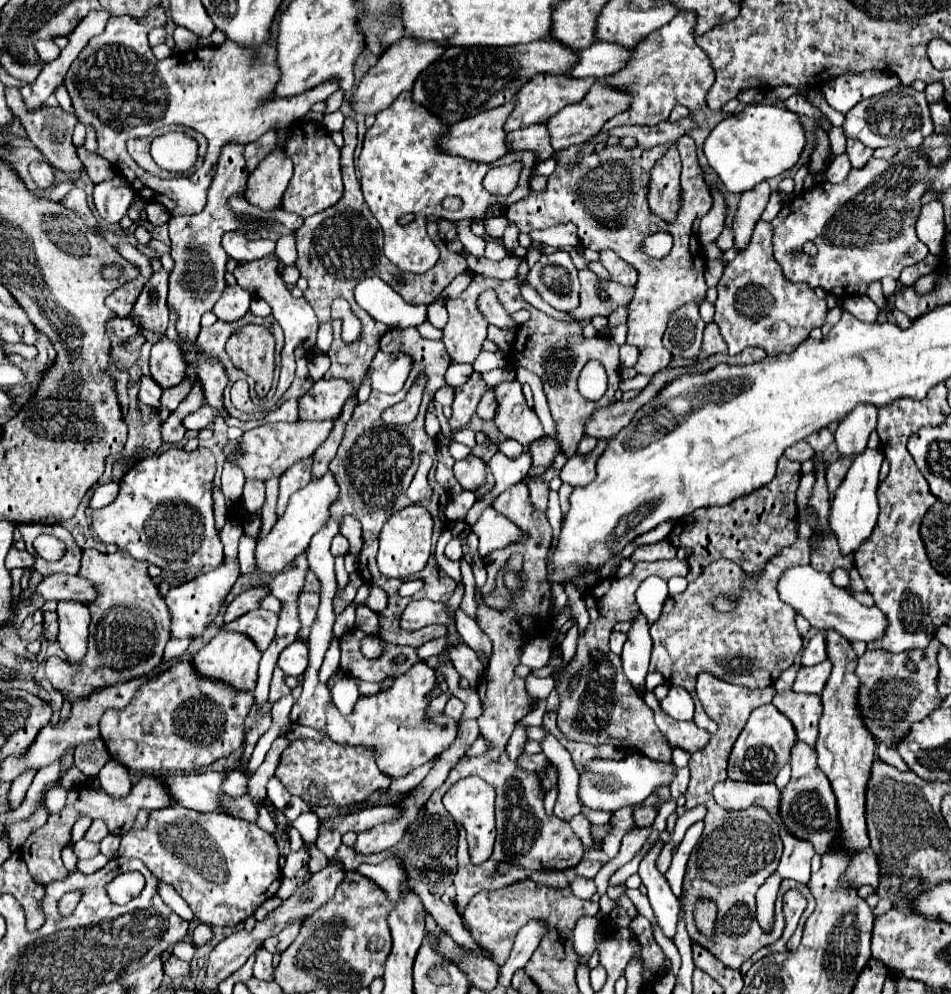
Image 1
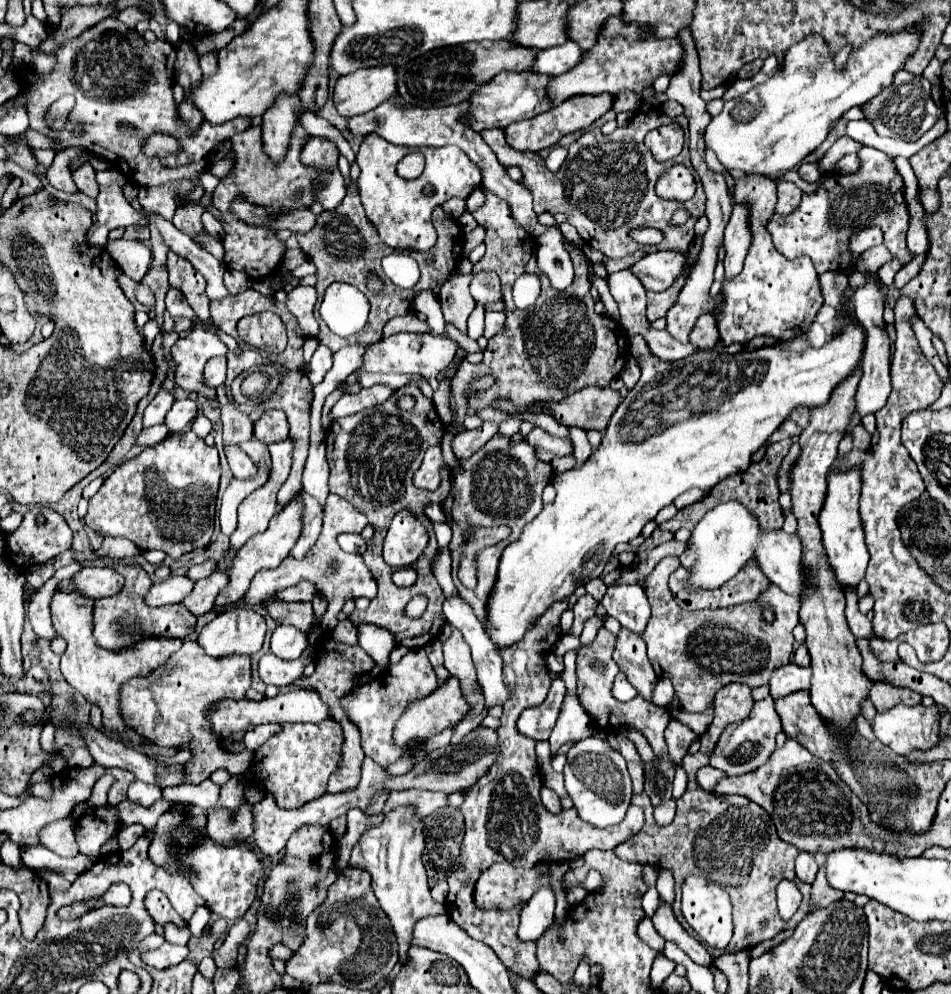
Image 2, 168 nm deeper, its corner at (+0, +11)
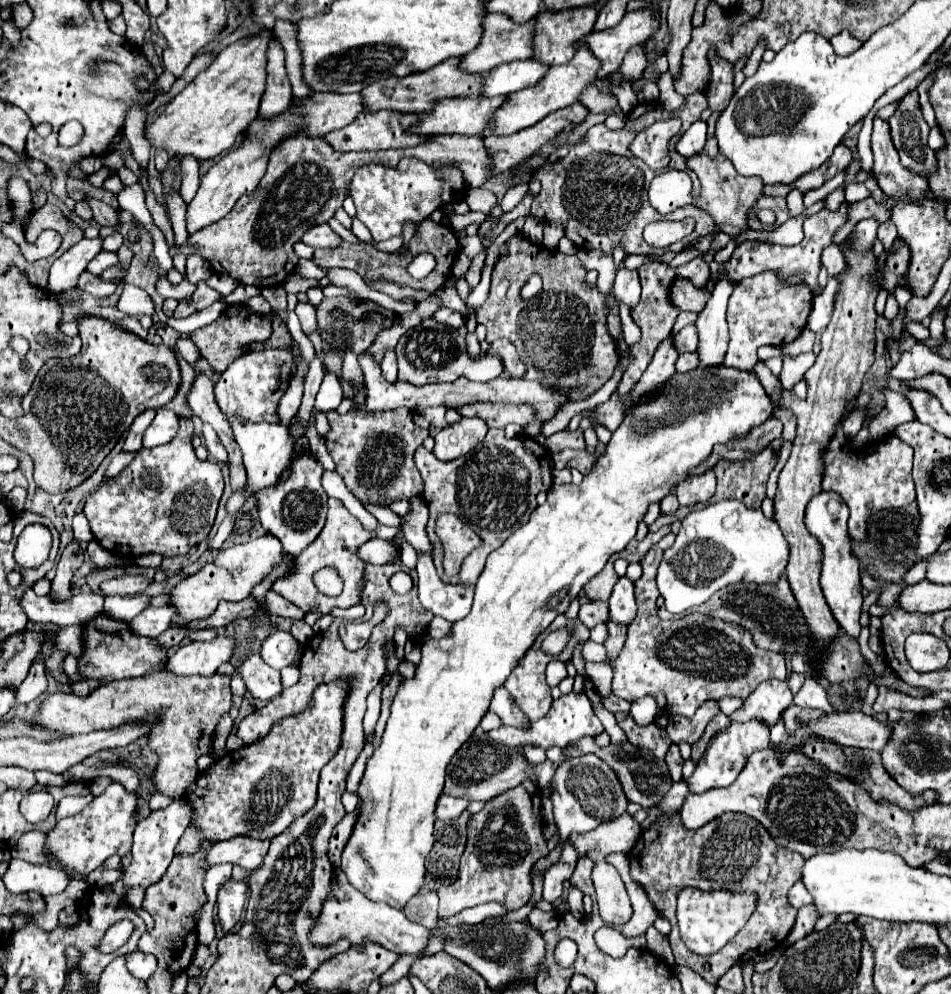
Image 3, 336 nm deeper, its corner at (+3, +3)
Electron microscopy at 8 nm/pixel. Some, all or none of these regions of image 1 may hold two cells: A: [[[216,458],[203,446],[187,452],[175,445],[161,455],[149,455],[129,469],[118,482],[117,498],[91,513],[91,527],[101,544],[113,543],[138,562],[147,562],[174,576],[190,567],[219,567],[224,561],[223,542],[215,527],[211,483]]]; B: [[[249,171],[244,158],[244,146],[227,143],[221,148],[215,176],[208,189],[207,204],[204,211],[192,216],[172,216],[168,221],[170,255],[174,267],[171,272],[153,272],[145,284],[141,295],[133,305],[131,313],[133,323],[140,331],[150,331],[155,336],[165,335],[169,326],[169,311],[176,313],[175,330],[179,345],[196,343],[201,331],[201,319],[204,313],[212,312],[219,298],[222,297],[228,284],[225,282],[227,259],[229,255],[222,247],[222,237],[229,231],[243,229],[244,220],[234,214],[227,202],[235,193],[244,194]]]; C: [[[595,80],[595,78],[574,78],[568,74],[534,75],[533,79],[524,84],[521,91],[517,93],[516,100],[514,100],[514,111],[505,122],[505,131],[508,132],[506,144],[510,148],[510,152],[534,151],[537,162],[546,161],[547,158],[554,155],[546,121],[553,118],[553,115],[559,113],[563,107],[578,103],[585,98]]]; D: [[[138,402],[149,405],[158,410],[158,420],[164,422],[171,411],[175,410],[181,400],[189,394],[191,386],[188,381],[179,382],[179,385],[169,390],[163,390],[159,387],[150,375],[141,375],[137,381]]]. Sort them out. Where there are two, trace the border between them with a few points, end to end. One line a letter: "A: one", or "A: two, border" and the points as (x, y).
A: one
B: two, border (168, 272), (166, 303), (170, 309)
C: two, border (545, 124), (535, 123), (508, 132)
D: two, border (164, 390), (159, 397), (159, 401), (170, 411)

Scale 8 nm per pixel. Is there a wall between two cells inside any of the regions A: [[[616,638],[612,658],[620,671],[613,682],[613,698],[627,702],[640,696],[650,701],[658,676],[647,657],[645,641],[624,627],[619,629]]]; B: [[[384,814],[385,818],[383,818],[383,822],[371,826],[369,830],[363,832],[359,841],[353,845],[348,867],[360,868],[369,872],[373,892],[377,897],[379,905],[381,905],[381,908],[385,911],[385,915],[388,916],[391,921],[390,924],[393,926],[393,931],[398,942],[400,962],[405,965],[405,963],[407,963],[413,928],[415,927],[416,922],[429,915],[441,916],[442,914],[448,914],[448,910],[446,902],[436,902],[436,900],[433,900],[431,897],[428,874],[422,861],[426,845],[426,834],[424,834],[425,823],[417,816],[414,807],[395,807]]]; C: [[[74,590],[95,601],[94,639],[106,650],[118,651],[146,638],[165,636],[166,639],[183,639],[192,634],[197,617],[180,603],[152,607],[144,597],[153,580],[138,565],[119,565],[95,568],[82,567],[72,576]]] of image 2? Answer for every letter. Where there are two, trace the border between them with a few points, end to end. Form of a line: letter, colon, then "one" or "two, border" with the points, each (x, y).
A: two, border (620, 671), (628, 683), (638, 695)
B: one
C: two, border (113, 566), (124, 577), (123, 585), (112, 595), (100, 597), (95, 601)

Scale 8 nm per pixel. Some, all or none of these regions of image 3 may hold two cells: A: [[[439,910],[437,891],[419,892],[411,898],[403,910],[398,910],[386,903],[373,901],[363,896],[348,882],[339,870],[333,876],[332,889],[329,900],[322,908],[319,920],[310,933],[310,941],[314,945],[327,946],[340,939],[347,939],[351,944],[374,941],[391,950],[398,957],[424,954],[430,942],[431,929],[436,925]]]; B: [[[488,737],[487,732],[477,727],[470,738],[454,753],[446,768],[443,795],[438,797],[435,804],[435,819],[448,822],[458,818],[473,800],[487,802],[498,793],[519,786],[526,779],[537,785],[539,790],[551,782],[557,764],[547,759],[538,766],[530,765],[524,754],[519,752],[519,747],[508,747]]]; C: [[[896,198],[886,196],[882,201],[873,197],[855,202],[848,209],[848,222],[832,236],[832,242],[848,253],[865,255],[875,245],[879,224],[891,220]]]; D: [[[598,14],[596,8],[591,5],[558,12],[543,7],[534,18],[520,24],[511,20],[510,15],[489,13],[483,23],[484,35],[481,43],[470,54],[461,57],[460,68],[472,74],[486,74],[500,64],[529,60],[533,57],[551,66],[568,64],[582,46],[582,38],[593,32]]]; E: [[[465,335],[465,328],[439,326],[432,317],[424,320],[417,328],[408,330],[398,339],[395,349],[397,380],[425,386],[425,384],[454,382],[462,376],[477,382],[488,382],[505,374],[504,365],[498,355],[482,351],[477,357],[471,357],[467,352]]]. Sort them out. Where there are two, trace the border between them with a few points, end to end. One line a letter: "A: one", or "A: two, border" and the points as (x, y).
A: two, border (403, 910), (403, 913), (411, 921), (430, 929)
B: two, border (443, 795), (461, 797), (469, 802)
C: two, border (879, 223), (872, 217), (861, 219), (839, 245)
D: two, border (535, 17), (533, 37), (533, 56)
E: one

